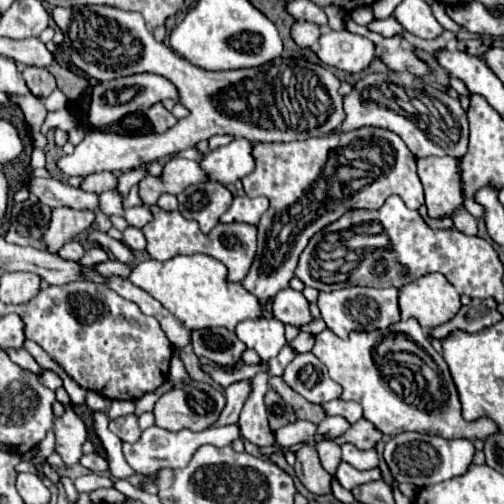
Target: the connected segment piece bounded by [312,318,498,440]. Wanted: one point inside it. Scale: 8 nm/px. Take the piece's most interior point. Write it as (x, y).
(350, 362)

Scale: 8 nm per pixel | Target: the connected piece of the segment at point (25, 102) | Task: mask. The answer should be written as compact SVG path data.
M28 94L28 96L10 96L10 100L22 108L22 112L26 116L26 124L28 124L32 136L42 138L40 126L44 122L46 114L48 114L46 108L44 108L44 102L36 96L32 96L32 94Z

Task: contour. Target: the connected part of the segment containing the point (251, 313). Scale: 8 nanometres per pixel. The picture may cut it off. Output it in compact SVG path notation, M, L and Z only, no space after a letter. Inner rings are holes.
M178 254L164 262L144 260L132 268L128 280L156 298L190 332L214 326L234 330L238 322L262 316L258 298L246 292L242 284L230 284L226 280L226 266L206 254Z

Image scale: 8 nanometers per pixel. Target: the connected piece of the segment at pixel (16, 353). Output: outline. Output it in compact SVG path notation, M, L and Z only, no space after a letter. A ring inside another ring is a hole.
M4 348L4 350L6 350L6 354L10 356L10 360L16 362L20 368L30 370L32 374L40 374L40 372L42 372L42 368L38 366L38 362L36 362L24 348L18 348L18 350L14 350L14 348Z

